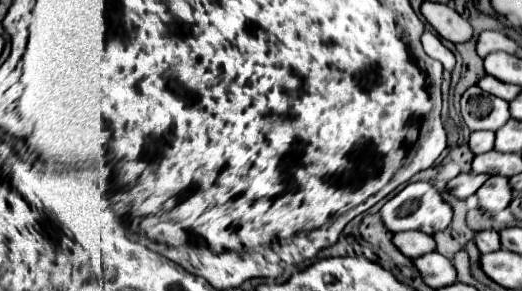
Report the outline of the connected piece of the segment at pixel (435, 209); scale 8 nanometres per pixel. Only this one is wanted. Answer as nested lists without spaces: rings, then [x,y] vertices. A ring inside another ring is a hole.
[[[409,183],[405,185],[393,199],[389,199],[381,211],[381,221],[391,233],[399,231],[421,231],[427,235],[433,235],[437,231],[443,231],[451,219],[453,219],[453,209],[441,199],[439,191],[431,183]]]

